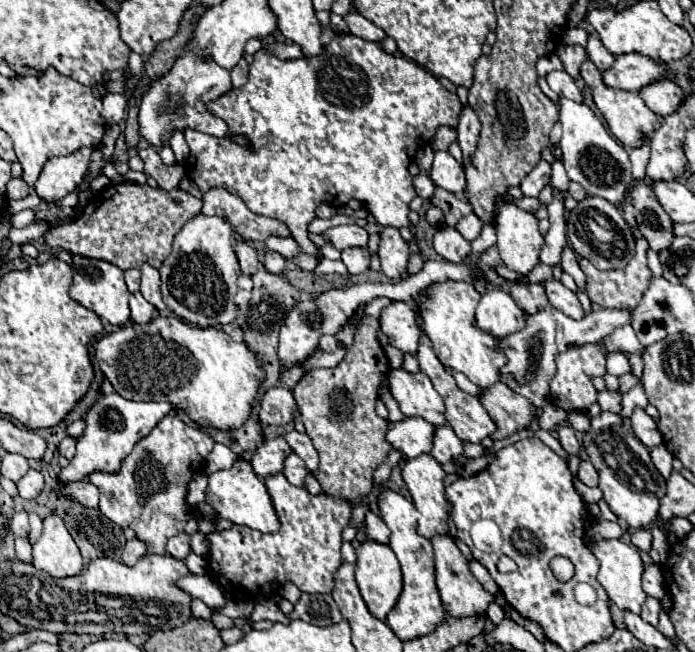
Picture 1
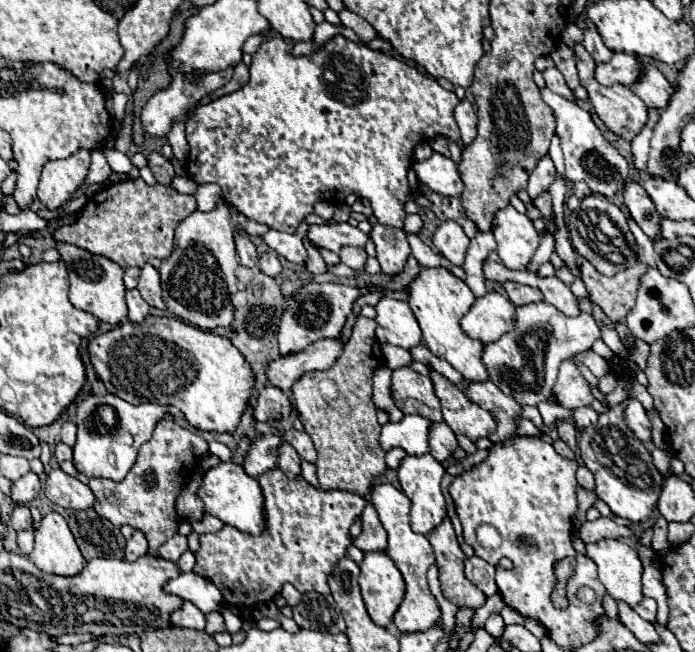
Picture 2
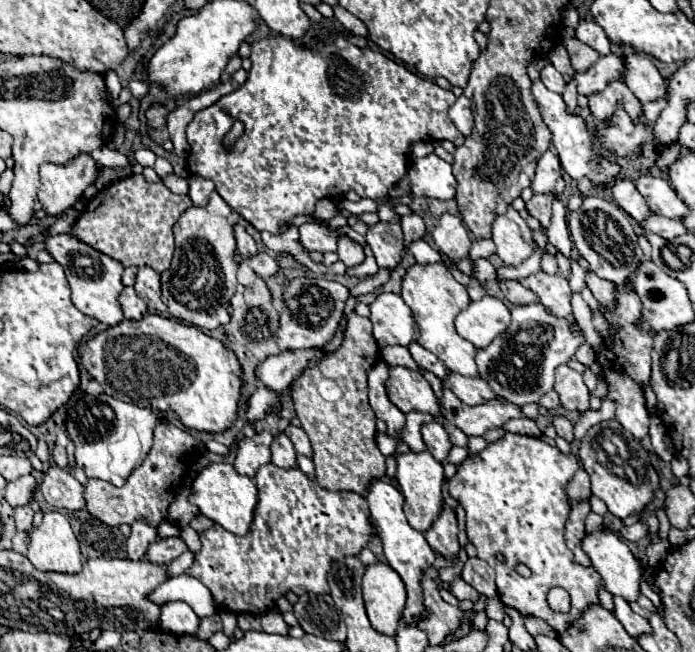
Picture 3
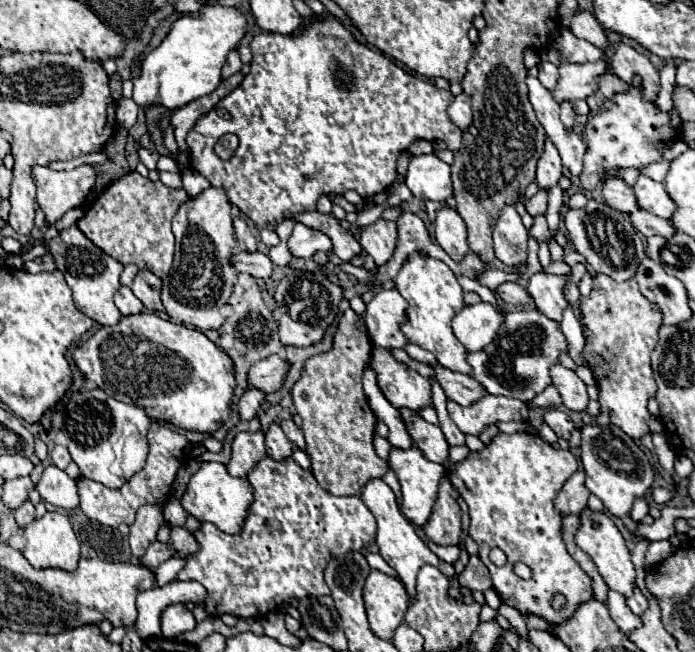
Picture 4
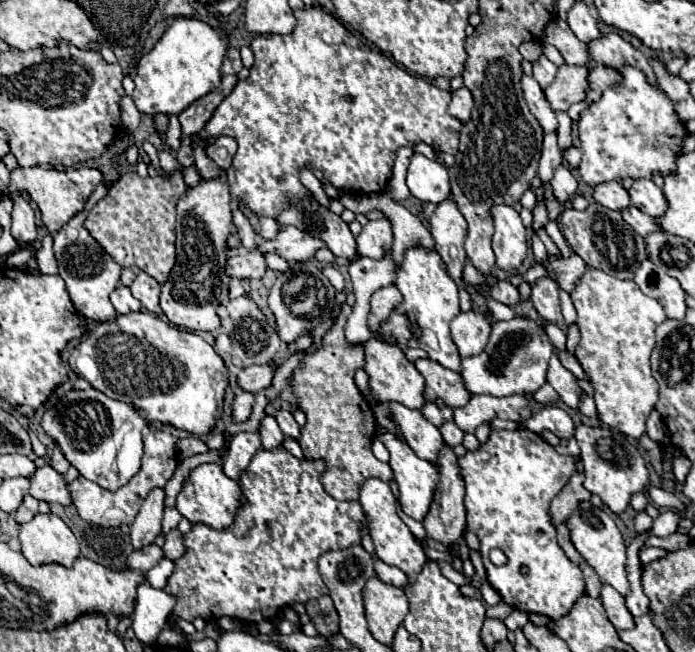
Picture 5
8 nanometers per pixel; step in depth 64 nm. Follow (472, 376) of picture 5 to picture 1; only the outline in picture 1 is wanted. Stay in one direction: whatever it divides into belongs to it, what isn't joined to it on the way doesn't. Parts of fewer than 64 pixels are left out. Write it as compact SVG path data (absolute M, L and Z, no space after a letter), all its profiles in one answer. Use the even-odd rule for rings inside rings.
M544 308L542 312L528 316L528 324L522 332L516 332L514 336L506 336L500 340L498 348L506 352L508 364L502 368L502 382L514 392L526 396L532 404L538 404L538 408L546 406L550 402L548 398L548 384L550 376L554 376L554 356L566 348L566 344L592 344L608 336L614 328L630 324L632 310L628 308L614 308L614 310L600 310L586 314L582 320L570 320L566 314L558 312L556 308Z

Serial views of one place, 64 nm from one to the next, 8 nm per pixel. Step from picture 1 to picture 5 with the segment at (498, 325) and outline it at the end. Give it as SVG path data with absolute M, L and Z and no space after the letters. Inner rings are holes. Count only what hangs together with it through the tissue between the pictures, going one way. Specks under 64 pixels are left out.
M476 310L460 312L450 324L452 340L456 342L460 356L466 358L466 356L480 354L488 344L492 326L494 322L488 320L484 312L476 312Z

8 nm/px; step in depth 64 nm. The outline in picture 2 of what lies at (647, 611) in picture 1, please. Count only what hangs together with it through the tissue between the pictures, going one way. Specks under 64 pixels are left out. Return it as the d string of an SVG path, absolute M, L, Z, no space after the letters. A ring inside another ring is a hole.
M644 598L644 600L638 604L636 612L638 612L644 620L654 622L654 620L656 620L656 602L654 602L652 598Z

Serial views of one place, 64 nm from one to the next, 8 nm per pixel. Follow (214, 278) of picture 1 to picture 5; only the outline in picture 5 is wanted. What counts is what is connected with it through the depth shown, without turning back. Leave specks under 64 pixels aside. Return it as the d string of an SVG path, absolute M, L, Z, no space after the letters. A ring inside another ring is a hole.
M224 178L204 180L188 192L176 204L176 264L162 284L160 306L170 324L190 332L216 330L220 318L216 314L218 304L228 294L230 276L224 274L228 236L232 234L230 192Z

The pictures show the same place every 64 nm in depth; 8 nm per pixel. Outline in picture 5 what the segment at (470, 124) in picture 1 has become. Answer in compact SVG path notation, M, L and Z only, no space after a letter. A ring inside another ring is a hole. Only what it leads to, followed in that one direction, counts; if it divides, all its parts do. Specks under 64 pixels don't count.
M462 86L460 90L452 92L452 102L448 106L448 114L454 116L454 118L458 118L460 122L468 122L472 106L474 106L474 100L470 96L470 90Z

